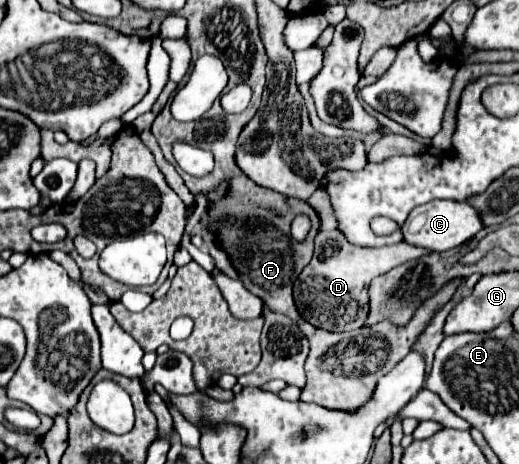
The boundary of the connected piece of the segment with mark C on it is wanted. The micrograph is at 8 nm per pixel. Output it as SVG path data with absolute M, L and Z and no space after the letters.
M431 200L423 206L413 208L407 222L403 224L403 234L405 234L405 242L409 244L423 246L433 252L443 252L443 250L451 250L465 244L481 228L483 228L483 220L475 206L467 202L457 202L457 200Z

